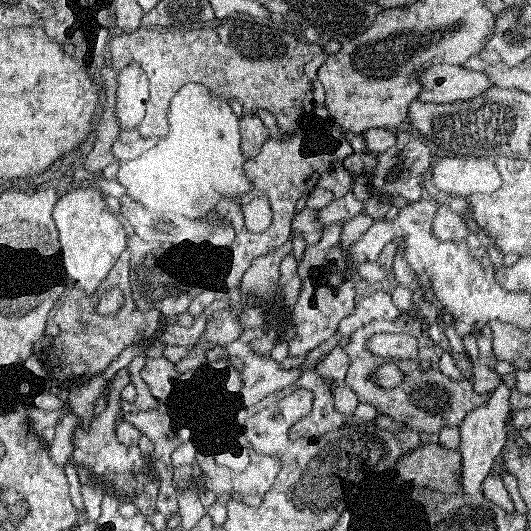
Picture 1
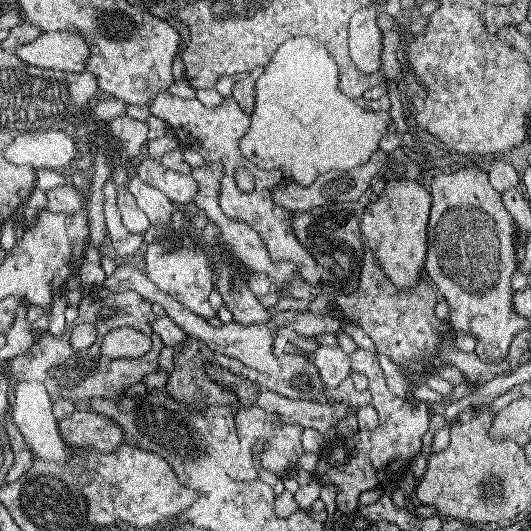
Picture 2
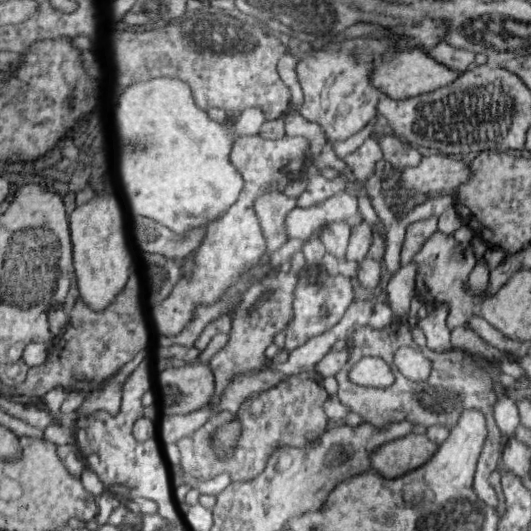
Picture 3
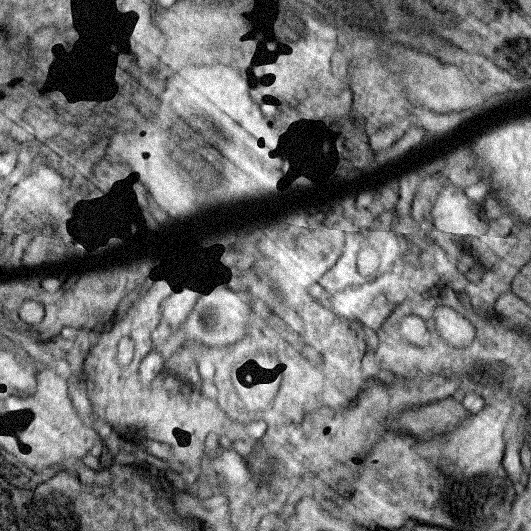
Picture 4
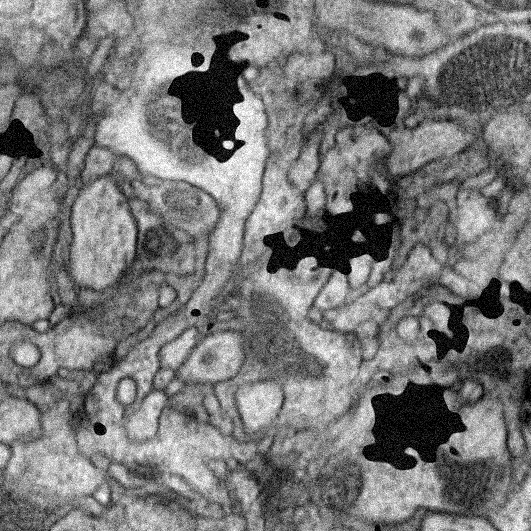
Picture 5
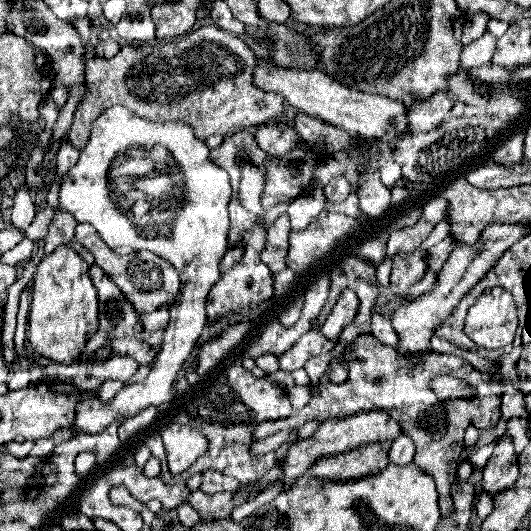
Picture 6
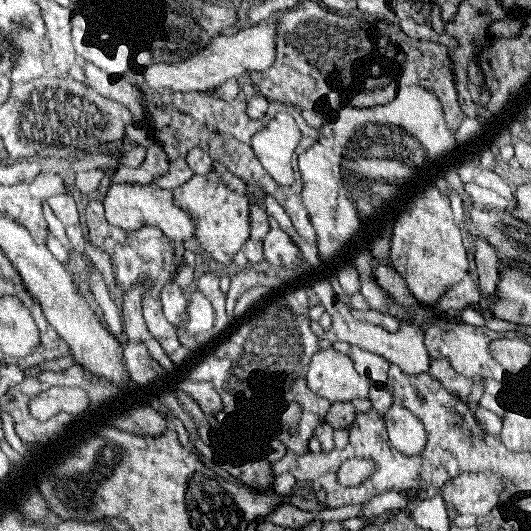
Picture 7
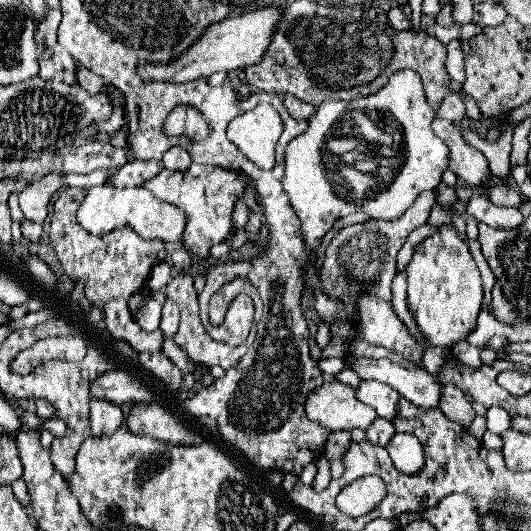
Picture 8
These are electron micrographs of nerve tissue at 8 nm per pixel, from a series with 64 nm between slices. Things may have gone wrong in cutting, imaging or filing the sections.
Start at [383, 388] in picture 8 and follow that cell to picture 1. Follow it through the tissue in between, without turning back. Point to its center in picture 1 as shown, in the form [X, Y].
[160, 374]

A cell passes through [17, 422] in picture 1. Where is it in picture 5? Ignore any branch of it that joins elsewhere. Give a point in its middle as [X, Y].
[52, 468]

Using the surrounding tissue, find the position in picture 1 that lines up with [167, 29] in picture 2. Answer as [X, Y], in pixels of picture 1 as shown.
[327, 63]

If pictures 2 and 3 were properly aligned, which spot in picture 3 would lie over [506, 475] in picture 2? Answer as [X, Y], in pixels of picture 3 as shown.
[2, 495]

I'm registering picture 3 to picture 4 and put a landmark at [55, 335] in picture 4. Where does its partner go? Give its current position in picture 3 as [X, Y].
[40, 398]

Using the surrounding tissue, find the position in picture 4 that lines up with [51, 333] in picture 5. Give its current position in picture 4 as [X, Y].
[58, 291]

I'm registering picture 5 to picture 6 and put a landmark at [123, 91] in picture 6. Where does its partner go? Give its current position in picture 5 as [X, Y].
[158, 27]

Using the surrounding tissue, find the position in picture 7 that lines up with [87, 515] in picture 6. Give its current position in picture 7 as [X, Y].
[386, 494]

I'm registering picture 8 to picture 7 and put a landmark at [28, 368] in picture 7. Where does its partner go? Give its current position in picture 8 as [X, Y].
[26, 320]

